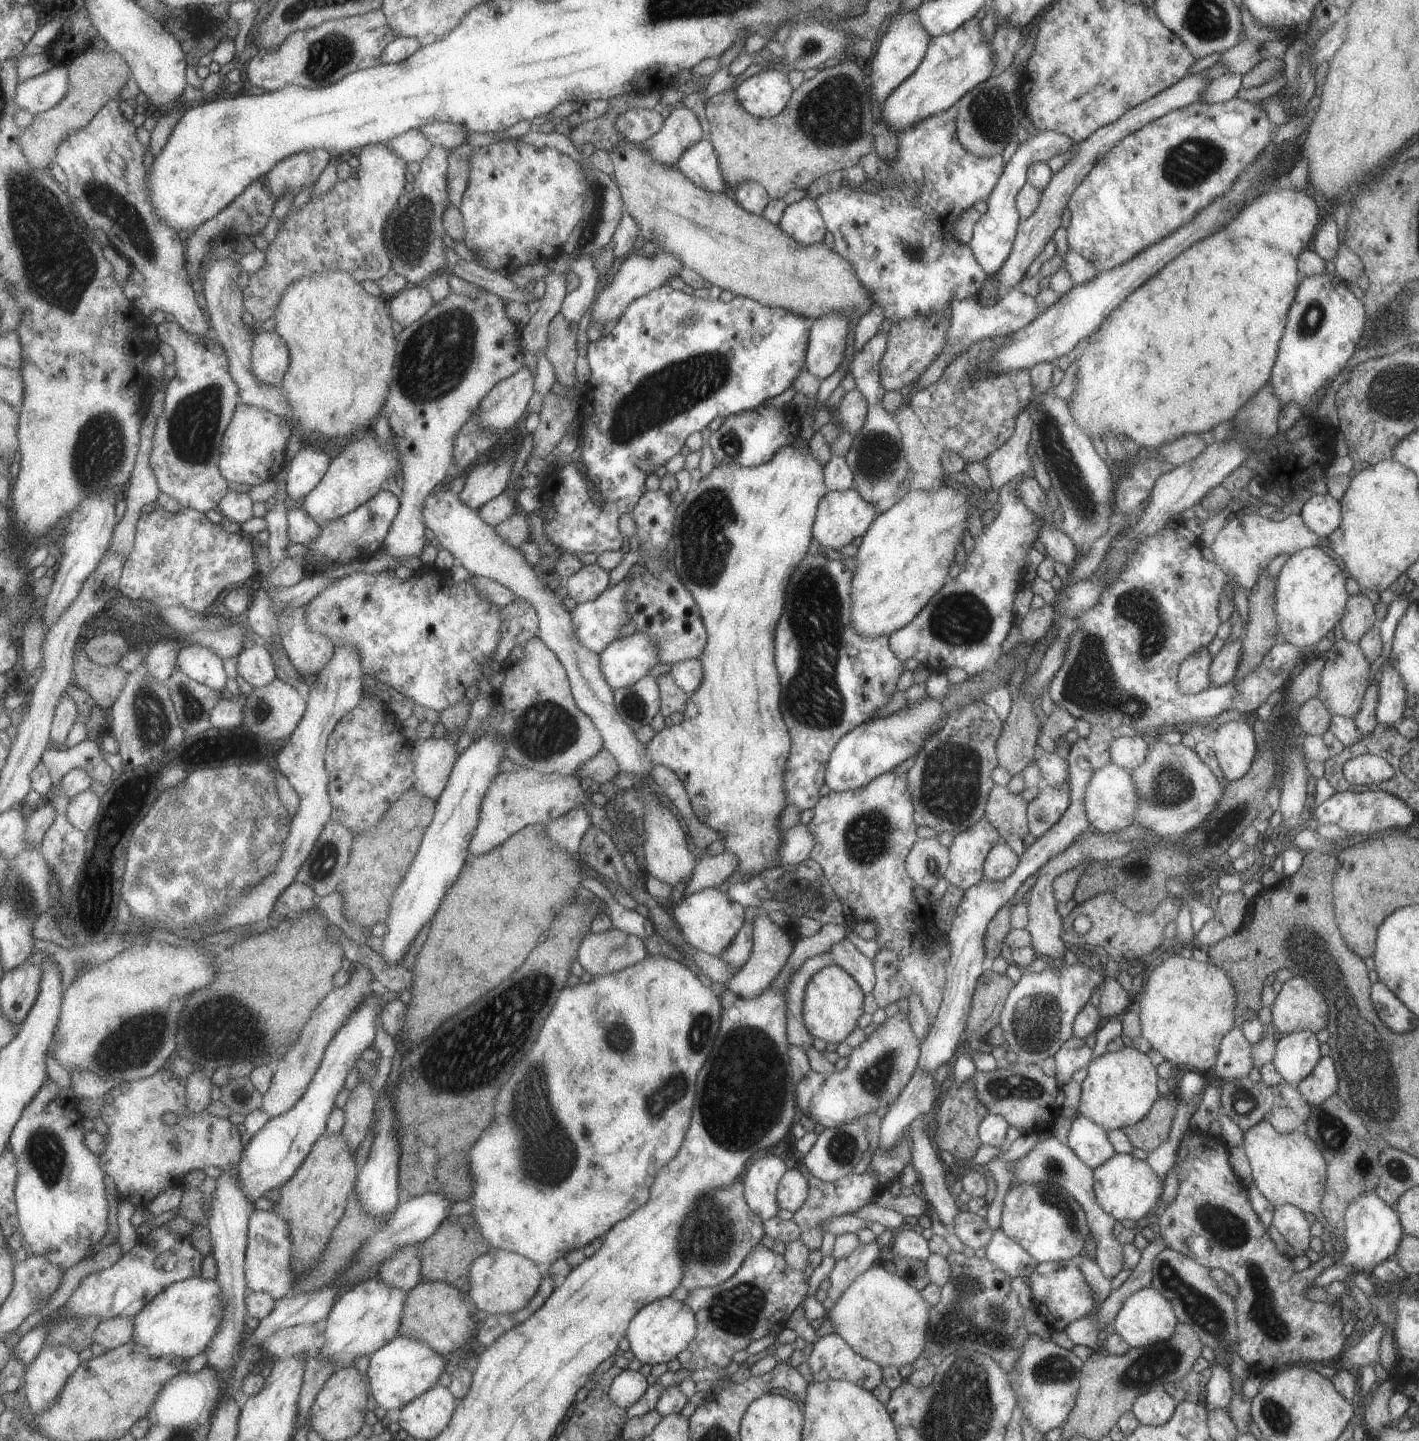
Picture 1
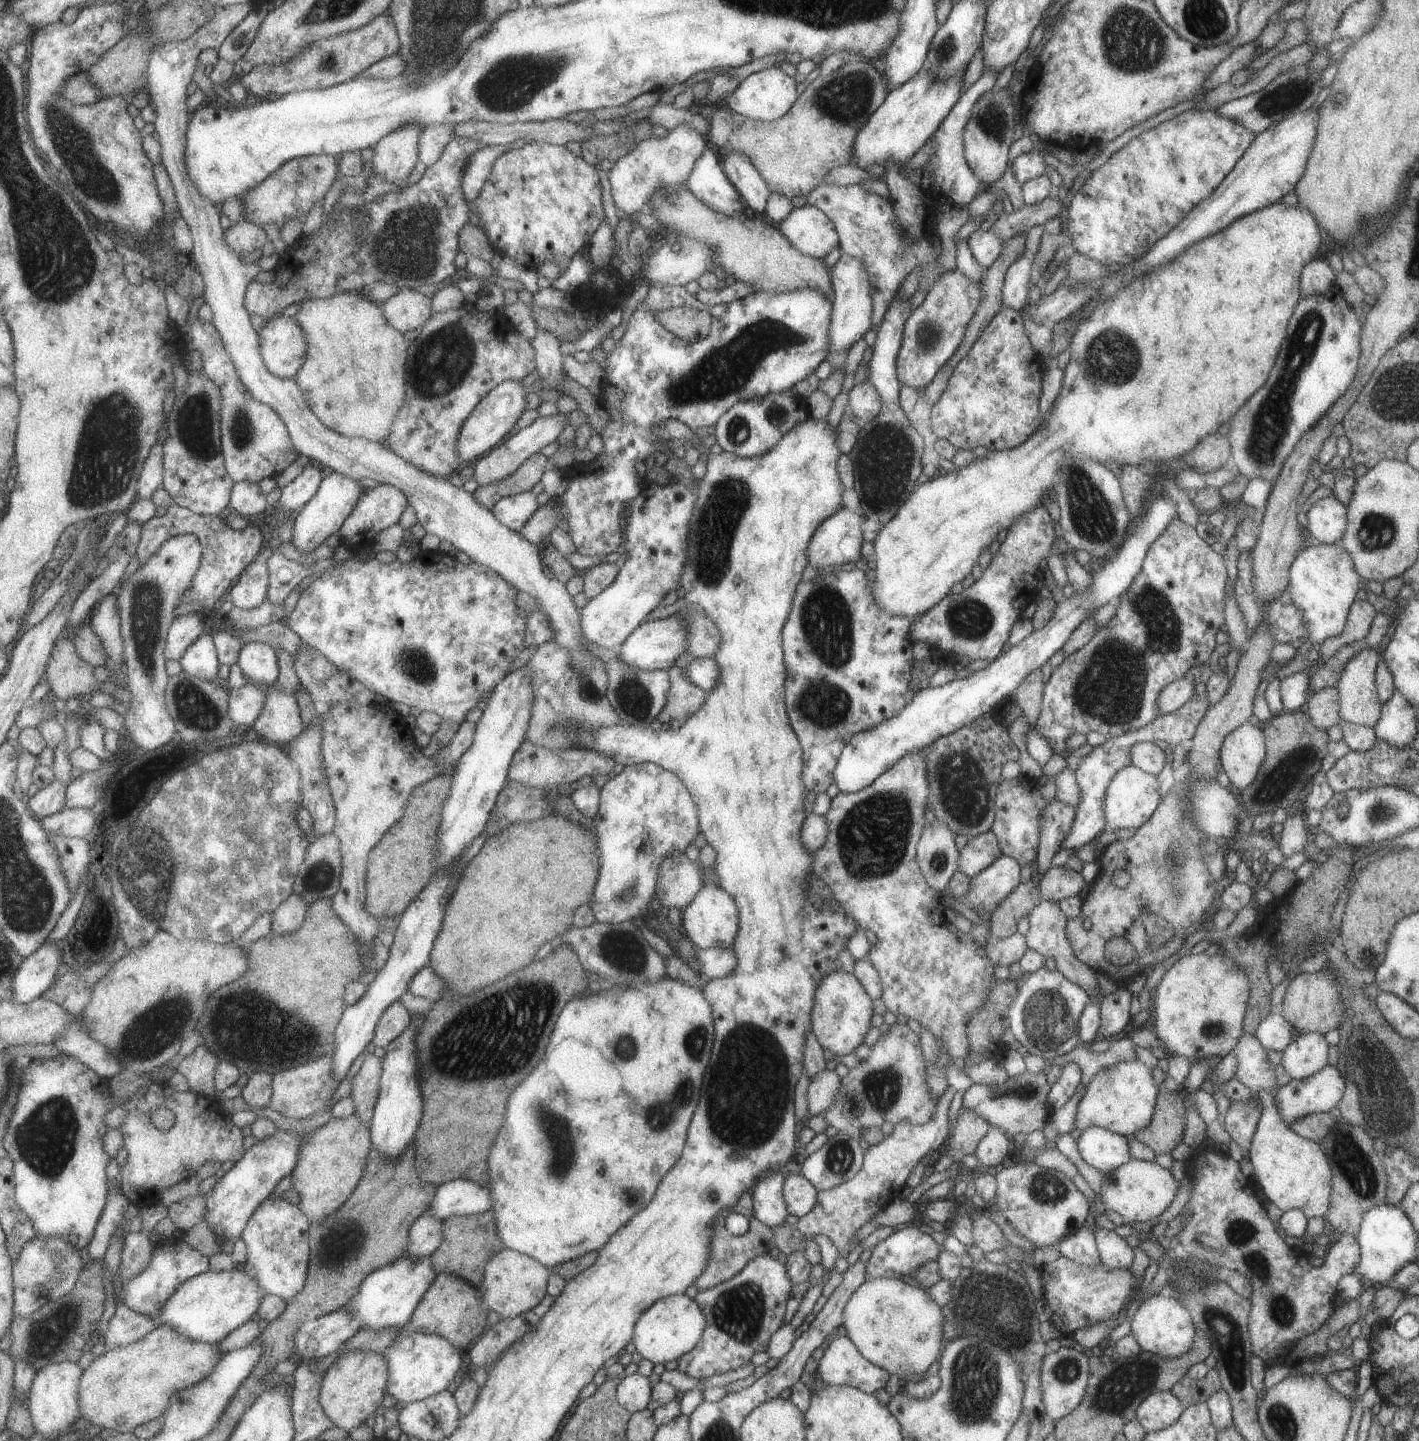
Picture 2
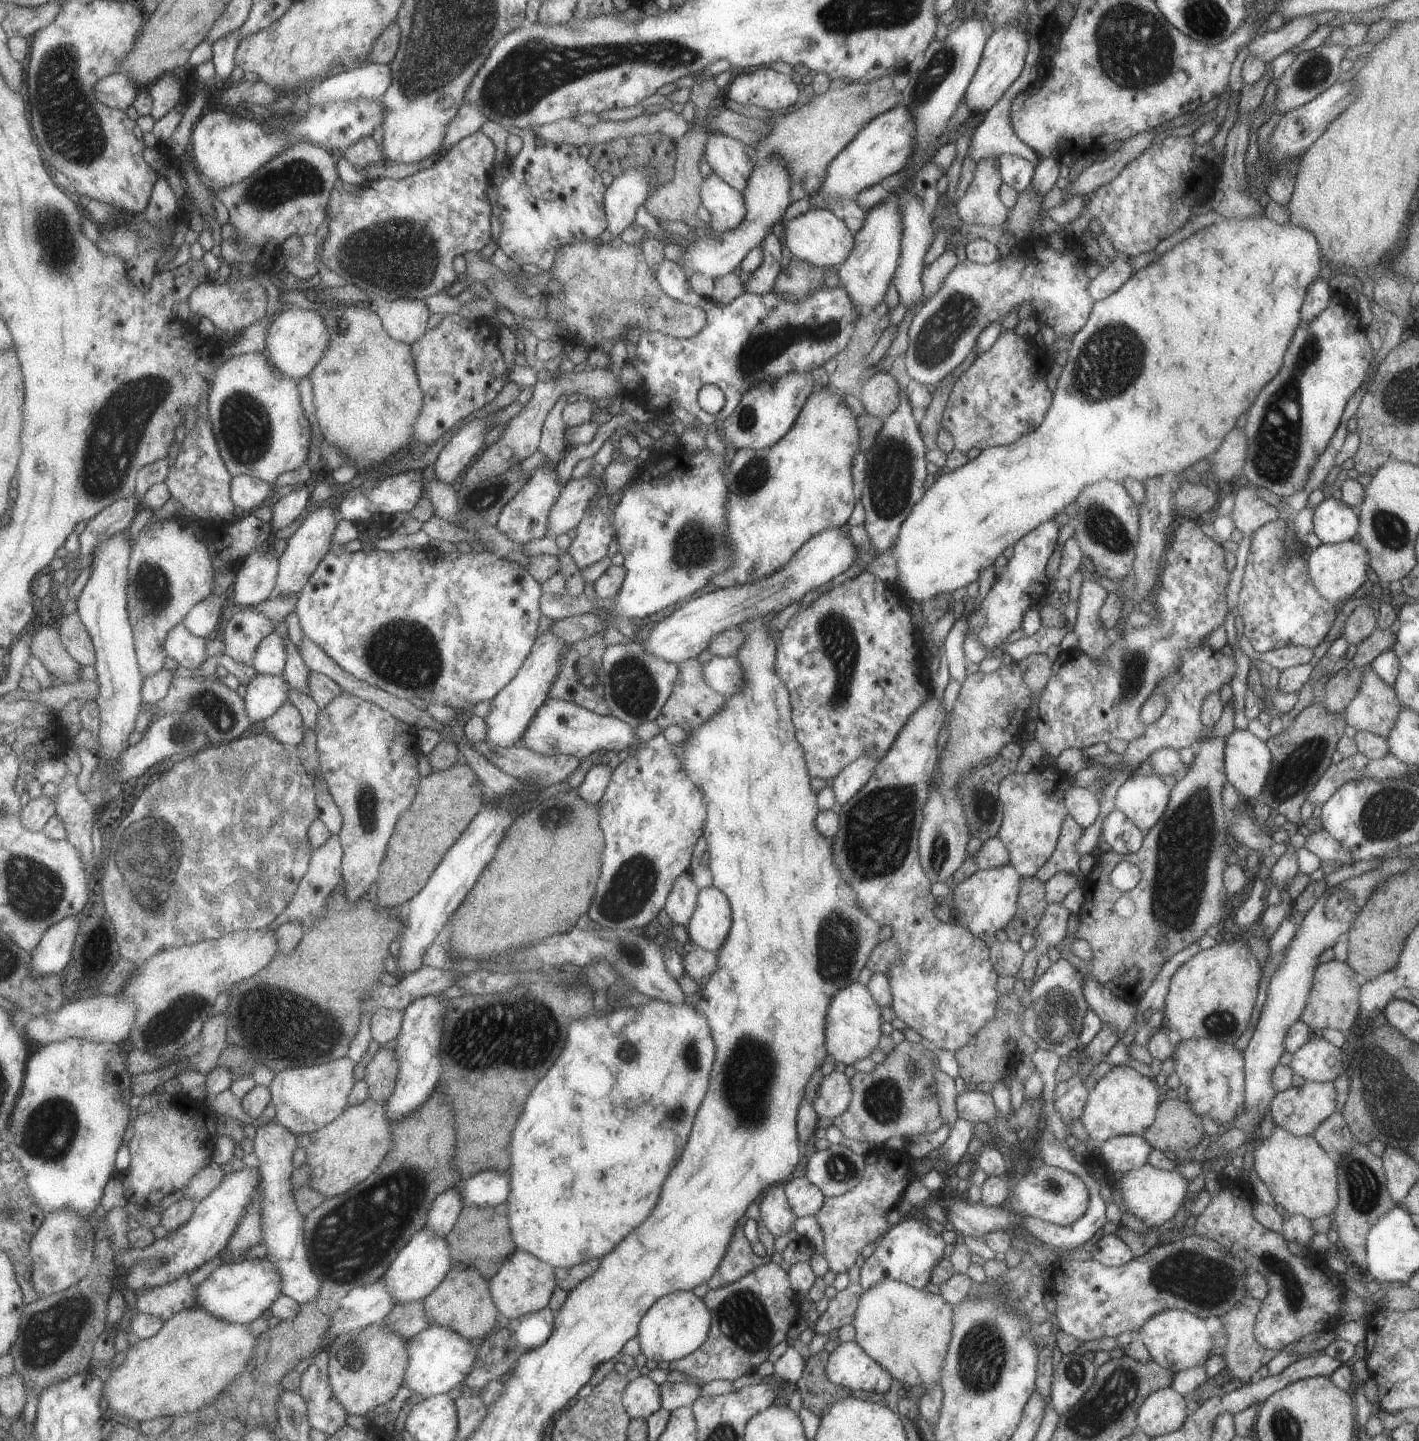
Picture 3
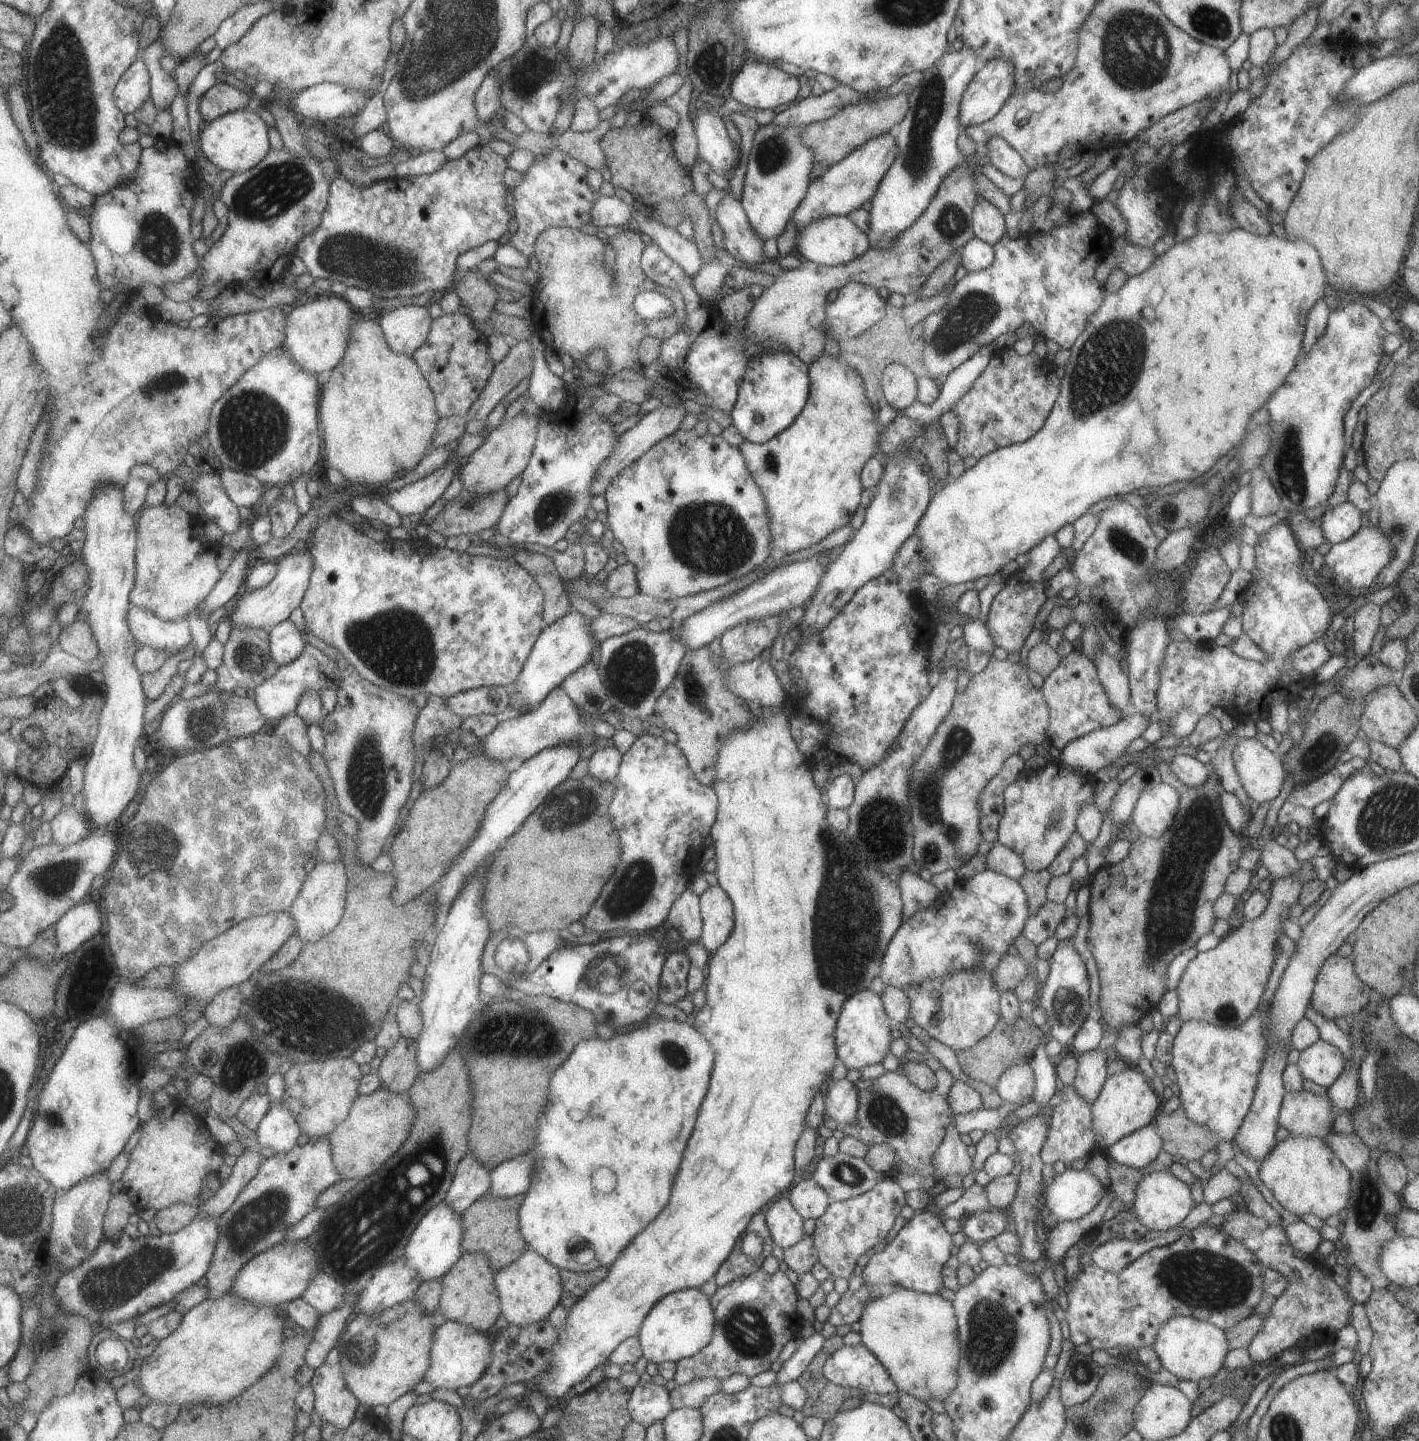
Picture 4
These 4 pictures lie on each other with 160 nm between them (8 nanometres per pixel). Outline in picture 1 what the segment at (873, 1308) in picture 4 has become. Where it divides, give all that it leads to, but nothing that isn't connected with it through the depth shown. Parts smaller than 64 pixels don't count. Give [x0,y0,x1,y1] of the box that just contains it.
[825,1263,931,1367]

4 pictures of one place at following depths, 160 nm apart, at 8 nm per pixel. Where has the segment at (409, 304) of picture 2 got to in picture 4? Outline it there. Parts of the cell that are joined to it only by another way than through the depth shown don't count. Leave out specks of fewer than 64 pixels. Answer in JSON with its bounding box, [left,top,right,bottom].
[380,305,433,357]

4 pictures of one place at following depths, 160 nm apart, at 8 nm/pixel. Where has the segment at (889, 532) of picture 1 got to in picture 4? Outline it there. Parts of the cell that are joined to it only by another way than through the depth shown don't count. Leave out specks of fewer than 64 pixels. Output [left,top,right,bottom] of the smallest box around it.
[915,228,1326,585]

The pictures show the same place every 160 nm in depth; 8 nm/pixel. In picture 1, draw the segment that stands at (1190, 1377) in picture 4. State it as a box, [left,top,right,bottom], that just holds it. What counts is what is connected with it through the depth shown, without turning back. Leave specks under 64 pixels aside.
[1113,1287,1178,1348]

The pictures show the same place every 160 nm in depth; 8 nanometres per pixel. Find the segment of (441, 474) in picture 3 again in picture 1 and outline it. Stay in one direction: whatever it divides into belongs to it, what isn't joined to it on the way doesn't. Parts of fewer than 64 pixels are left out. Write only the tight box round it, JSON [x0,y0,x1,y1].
[478,367,534,434]

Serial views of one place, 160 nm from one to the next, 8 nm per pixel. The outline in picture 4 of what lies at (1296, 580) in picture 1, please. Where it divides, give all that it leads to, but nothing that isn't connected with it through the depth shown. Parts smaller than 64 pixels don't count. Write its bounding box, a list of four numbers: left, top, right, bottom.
[1323,525,1394,588]

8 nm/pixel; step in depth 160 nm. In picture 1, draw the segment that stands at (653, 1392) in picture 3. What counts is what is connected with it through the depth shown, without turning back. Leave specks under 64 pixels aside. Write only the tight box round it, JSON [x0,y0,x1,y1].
[608,1369,650,1408]

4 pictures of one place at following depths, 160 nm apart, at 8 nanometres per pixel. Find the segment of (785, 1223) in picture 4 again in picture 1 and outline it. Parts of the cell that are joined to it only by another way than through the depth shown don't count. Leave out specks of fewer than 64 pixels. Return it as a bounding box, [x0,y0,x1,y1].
[742,1152,785,1221]

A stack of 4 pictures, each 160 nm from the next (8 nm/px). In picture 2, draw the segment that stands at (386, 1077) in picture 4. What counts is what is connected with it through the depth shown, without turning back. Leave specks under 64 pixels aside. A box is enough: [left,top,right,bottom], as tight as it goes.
[351,1053,384,1126]

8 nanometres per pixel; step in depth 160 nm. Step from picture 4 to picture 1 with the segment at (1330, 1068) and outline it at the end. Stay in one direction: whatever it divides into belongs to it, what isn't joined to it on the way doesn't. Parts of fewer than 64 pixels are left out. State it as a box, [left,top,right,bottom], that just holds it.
[1272,1031,1319,1085]

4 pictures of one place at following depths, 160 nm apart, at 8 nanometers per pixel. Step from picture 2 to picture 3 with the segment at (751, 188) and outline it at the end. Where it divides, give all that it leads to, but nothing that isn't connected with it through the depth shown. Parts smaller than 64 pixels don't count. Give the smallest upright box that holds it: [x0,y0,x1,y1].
[702,131,757,191]

